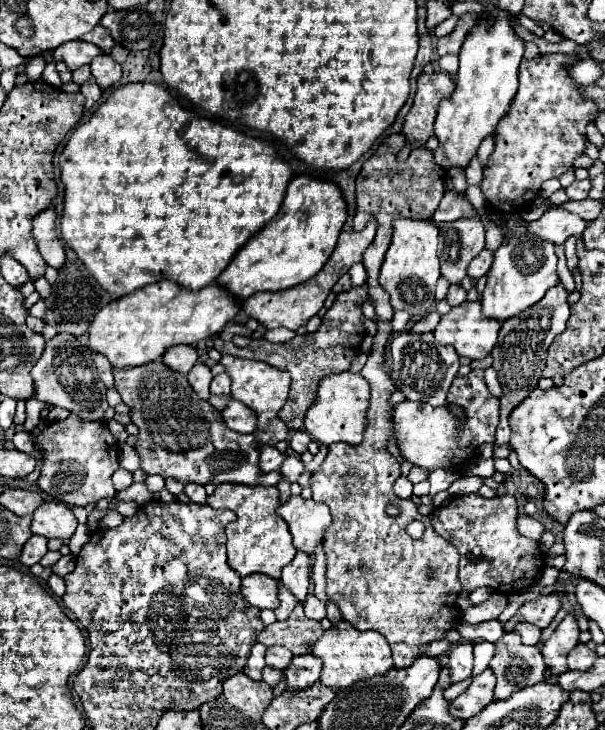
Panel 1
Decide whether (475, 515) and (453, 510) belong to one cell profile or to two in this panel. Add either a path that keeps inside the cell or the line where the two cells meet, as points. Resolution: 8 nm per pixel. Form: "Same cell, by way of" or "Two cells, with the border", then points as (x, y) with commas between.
Same cell, by way of (464, 510)

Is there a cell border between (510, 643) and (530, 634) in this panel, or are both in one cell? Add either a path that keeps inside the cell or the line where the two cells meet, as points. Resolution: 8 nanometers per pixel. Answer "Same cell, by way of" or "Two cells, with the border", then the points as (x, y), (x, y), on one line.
Two cells, with the border (512, 631), (518, 633), (518, 635), (521, 635), (521, 638), (523, 639), (523, 642), (525, 642), (525, 644), (536, 646)

